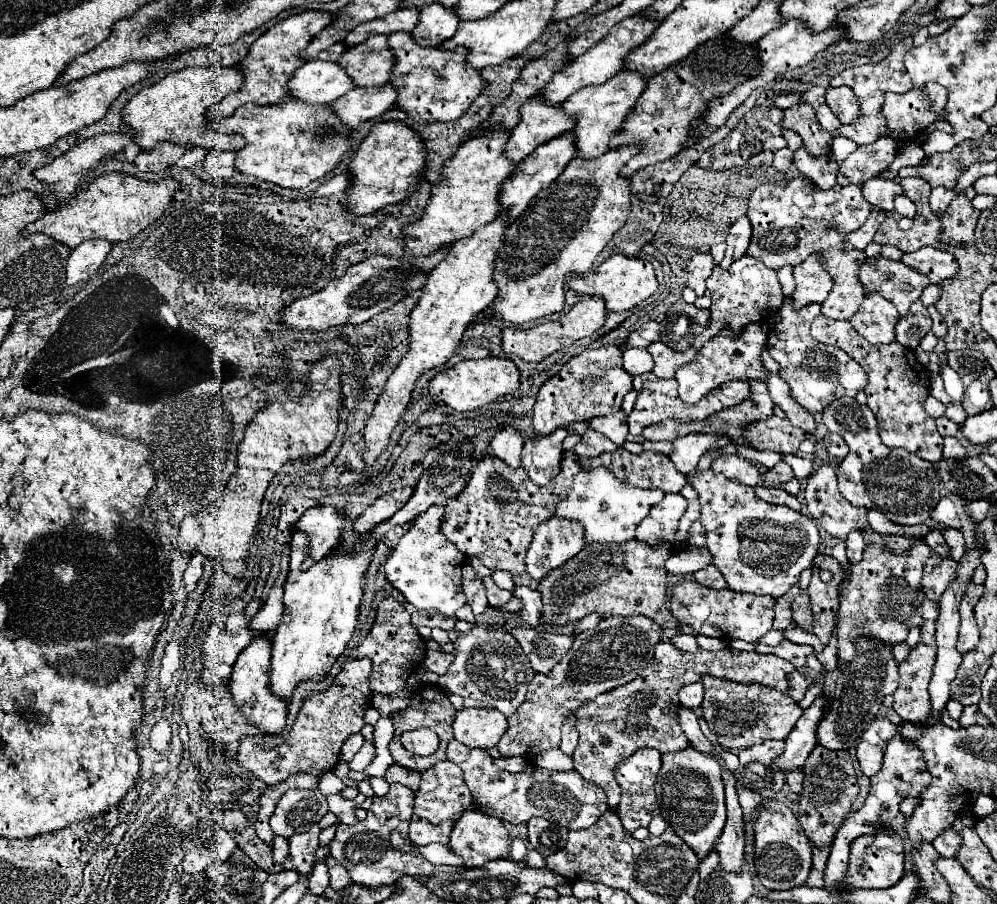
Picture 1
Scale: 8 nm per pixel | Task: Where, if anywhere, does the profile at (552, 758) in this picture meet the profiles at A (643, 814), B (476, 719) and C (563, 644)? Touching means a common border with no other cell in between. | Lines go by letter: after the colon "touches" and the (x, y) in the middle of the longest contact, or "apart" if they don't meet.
A: apart
B: apart
C: apart

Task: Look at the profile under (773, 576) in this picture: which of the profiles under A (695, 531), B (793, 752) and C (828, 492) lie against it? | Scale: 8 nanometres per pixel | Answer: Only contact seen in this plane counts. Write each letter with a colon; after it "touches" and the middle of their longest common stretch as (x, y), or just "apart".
A: touches (704, 531)
B: apart
C: touches (816, 522)

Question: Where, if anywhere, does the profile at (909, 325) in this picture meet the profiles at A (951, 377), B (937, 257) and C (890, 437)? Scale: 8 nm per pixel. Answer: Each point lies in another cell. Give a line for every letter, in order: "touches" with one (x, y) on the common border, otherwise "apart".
A: apart
B: apart
C: touches (904, 346)

